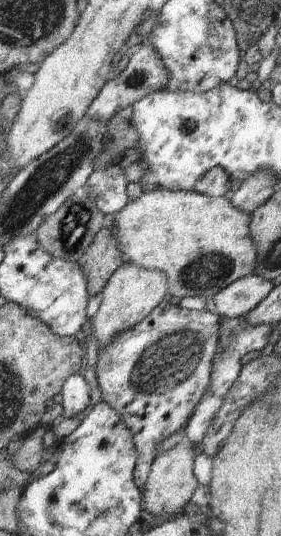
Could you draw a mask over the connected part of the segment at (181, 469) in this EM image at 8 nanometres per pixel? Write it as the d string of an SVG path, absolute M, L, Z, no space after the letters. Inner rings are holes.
M188 442L179 443L159 453L150 466L148 479L142 490L143 508L153 516L175 514L190 508L190 500L200 485L193 474L195 448Z

